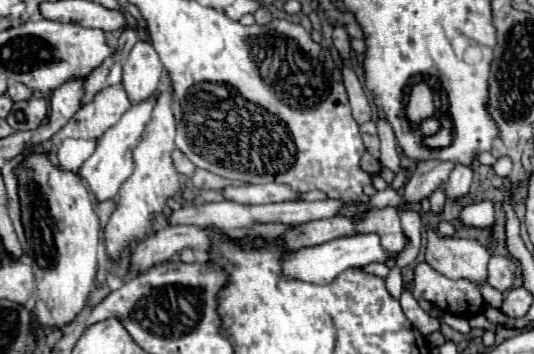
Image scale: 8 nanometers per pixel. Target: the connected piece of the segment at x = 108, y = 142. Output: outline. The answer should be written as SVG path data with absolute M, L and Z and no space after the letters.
M156 97L144 101L144 103L136 103L132 105L124 115L122 119L112 125L110 129L104 131L104 135L98 139L98 145L94 149L94 153L82 163L78 175L84 179L84 183L88 185L88 189L92 191L94 195L94 203L104 203L108 199L114 199L118 195L118 189L120 189L120 183L124 183L130 175L132 175L132 169L134 169L134 161L132 161L132 149L136 147L136 143L140 141L140 135L146 127L146 123L150 121L150 113L152 113L152 107L156 103Z

